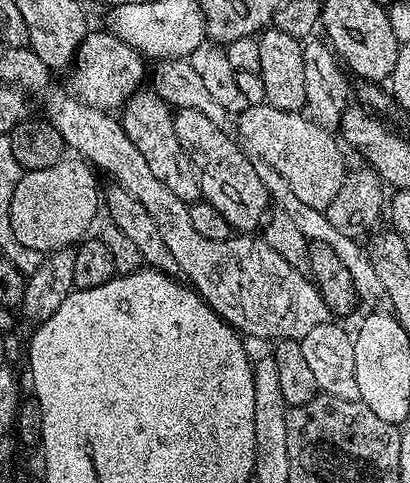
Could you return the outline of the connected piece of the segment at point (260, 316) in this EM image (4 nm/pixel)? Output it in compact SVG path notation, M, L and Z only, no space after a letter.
M52 88L44 96L42 116L62 134L65 145L71 151L73 148L77 157L87 160L101 173L109 172L119 187L134 194L134 198L146 206L170 254L174 254L174 262L178 262L179 275L237 332L269 342L300 341L314 326L329 323L328 304L315 284L305 273L294 270L290 262L274 254L263 239L252 234L233 234L222 242L202 238L202 234L190 226L186 201L174 195L150 171L146 158L138 146L130 142L126 130L111 111L84 104L71 91Z

